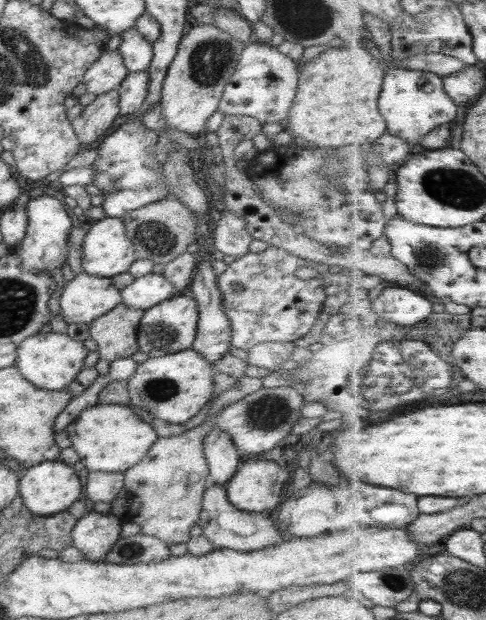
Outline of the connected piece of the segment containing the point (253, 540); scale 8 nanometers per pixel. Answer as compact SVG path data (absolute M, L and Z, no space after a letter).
M210 485L204 492L202 497L201 513L198 517L197 525L202 529L202 534L208 542L215 548L228 548L236 551L256 551L271 545L278 544L280 537L276 531L275 524L266 516L261 513L240 512L239 509L234 508L228 501L225 493L225 485Z

